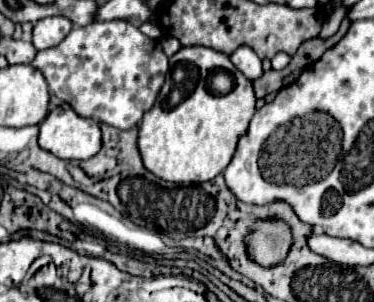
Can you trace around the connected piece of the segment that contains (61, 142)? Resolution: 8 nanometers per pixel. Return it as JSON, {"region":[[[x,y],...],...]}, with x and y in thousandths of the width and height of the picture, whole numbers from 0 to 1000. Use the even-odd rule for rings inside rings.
{"region":[[[166,341],[112,401],[102,474],[112,493],[144,507],[160,526],[241,526],[273,493],[273,440],[262,401],[214,387],[182,341]]]}

